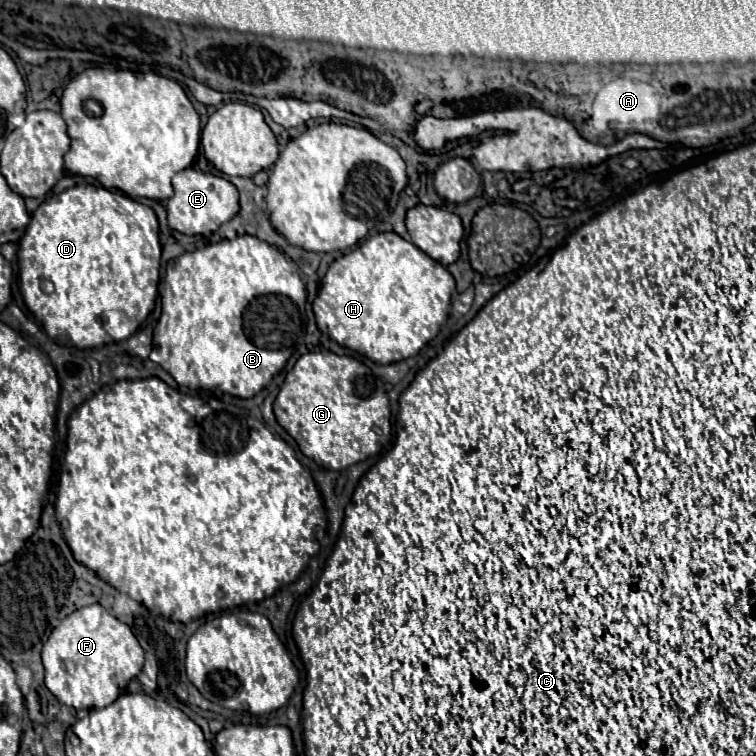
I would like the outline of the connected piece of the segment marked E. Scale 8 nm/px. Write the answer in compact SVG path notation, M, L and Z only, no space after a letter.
M184 169L172 177L172 185L174 185L174 195L166 201L168 225L184 235L214 233L220 225L236 217L236 213L240 211L238 189L224 177L196 169Z

